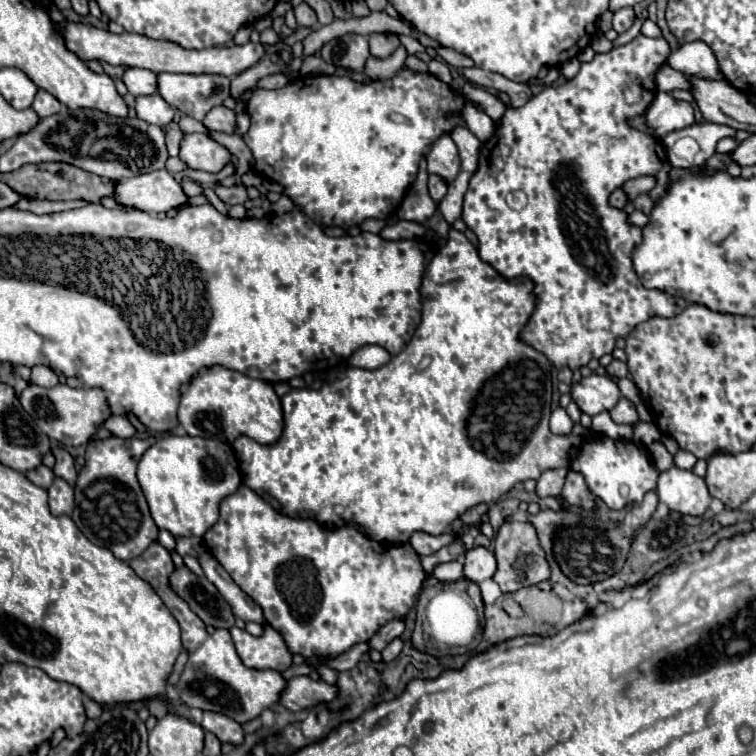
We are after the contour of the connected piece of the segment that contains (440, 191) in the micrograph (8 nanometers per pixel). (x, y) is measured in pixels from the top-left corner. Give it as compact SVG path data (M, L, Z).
M429 175L429 183L427 185L429 185L431 199L435 203L439 203L445 197L445 193L447 193L447 183L441 177L437 177L437 175Z

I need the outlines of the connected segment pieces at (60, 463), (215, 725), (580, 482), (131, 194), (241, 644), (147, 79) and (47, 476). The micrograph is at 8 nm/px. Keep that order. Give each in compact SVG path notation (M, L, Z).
M53 447L53 455L57 457L57 463L55 463L55 467L53 467L55 475L61 477L61 479L65 479L69 485L75 485L77 471L75 471L75 461L73 461L73 457L71 457L67 451L57 449L57 447Z
M205 711L201 727L215 733L221 739L221 743L227 743L227 741L233 745L243 743L243 735L245 735L243 727L235 719L229 719L227 715L217 715L213 711Z
M575 471L567 473L567 481L565 481L565 487L561 491L561 497L565 501L565 507L571 507L571 505L579 505L579 507L585 507L585 509L595 507L595 503L589 499L589 491L585 487L583 475L579 475Z
M161 169L119 181L115 187L115 201L147 213L167 213L169 209L183 205L187 195L175 177L167 169Z
M263 625L263 633L259 637L253 637L247 631L233 627L231 637L241 661L247 667L275 671L285 671L287 667L291 667L291 653L283 637L269 625Z
M137 67L125 69L123 83L135 97L157 93L157 75L149 69L137 69Z
M39 465L39 467L31 469L31 471L27 471L25 477L27 477L31 483L35 483L35 485L39 485L39 487L43 487L43 489L47 489L47 487L53 483L53 479L55 479L53 471L51 471L49 467L45 467L45 465Z

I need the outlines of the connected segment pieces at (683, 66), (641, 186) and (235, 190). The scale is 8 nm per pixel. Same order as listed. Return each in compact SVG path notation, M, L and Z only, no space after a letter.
M703 41L685 43L679 47L679 51L671 53L665 61L665 65L673 67L675 71L681 71L685 75L699 75L705 79L723 79L717 59L713 57L713 51Z
M637 177L637 179L631 179L631 181L623 183L621 189L623 189L625 195L629 197L629 201L635 201L637 195L649 191L653 185L655 185L655 177Z
M233 185L233 187L215 187L215 193L219 195L219 199L227 205L237 205L237 203L245 203L247 197L247 187L245 185Z

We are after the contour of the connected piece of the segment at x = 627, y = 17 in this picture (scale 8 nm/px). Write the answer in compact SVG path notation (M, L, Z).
M625 7L625 9L617 11L617 13L613 15L613 29L615 29L617 33L625 33L625 31L633 25L633 19L635 19L635 13L633 13L631 7Z

